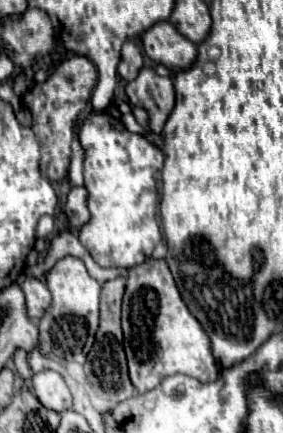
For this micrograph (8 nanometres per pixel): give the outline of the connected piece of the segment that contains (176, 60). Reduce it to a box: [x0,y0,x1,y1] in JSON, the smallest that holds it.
[142,20,196,72]

